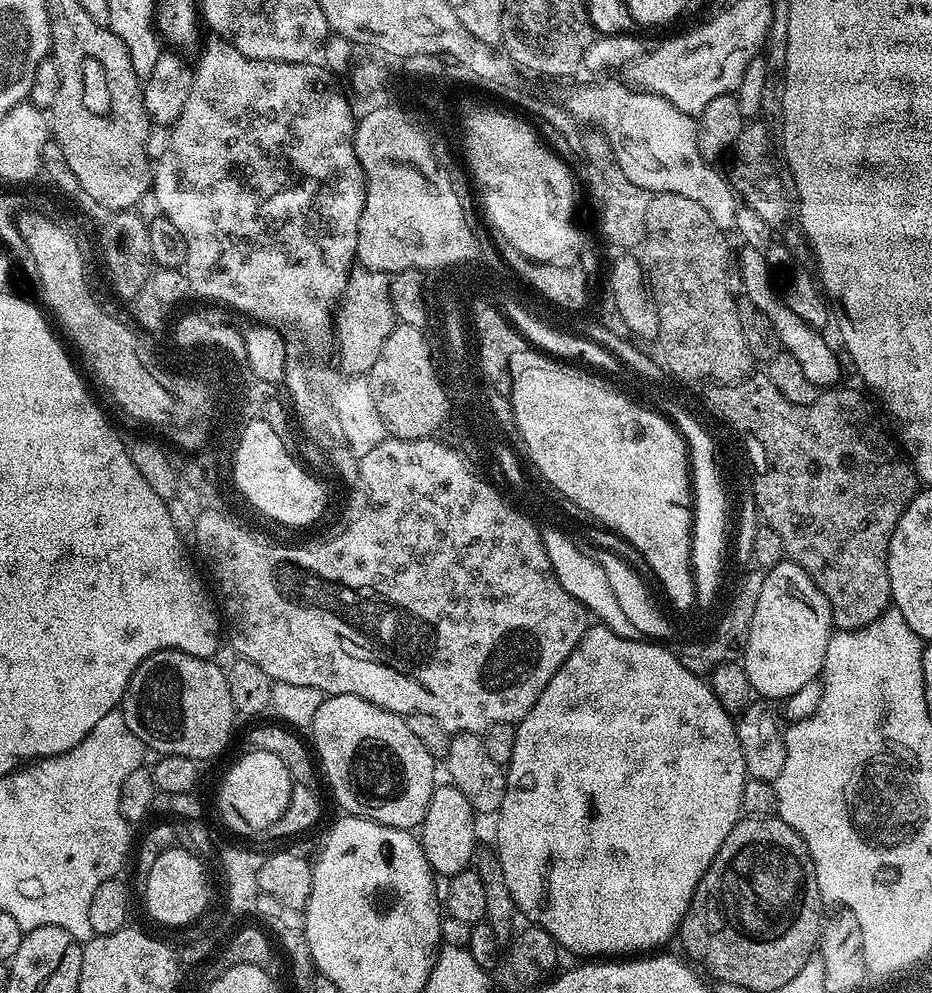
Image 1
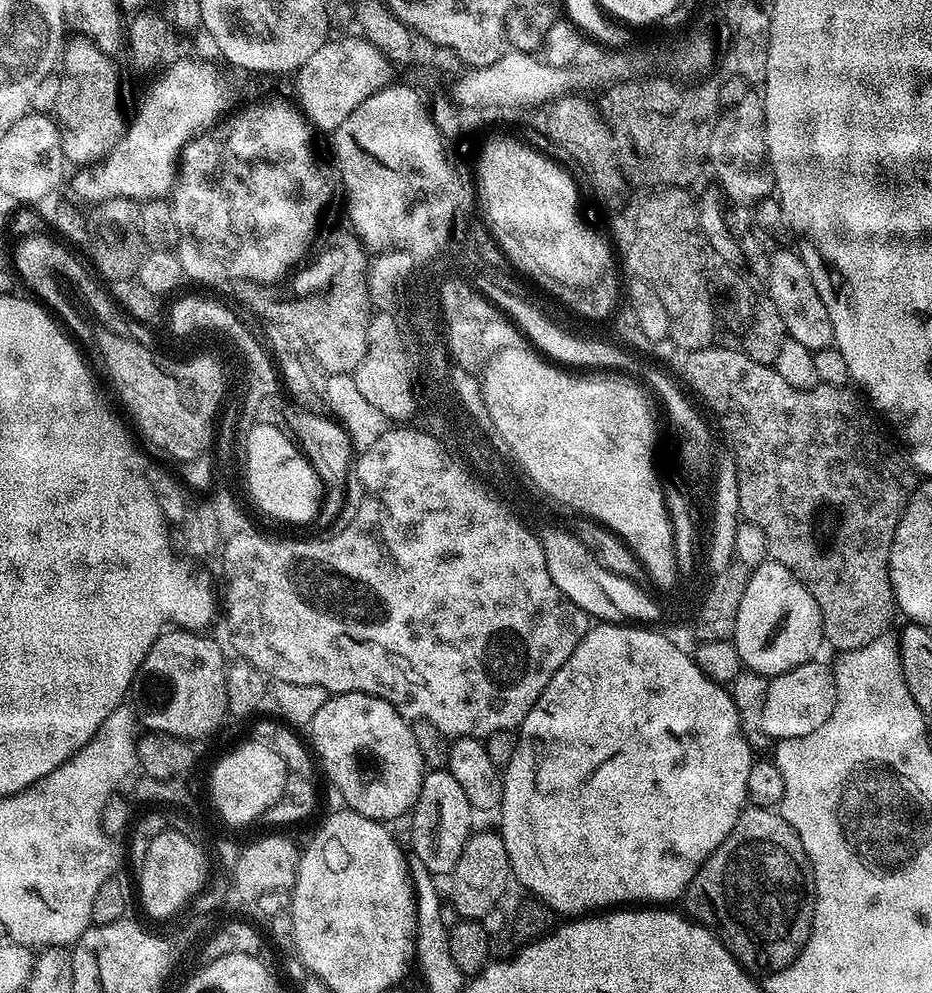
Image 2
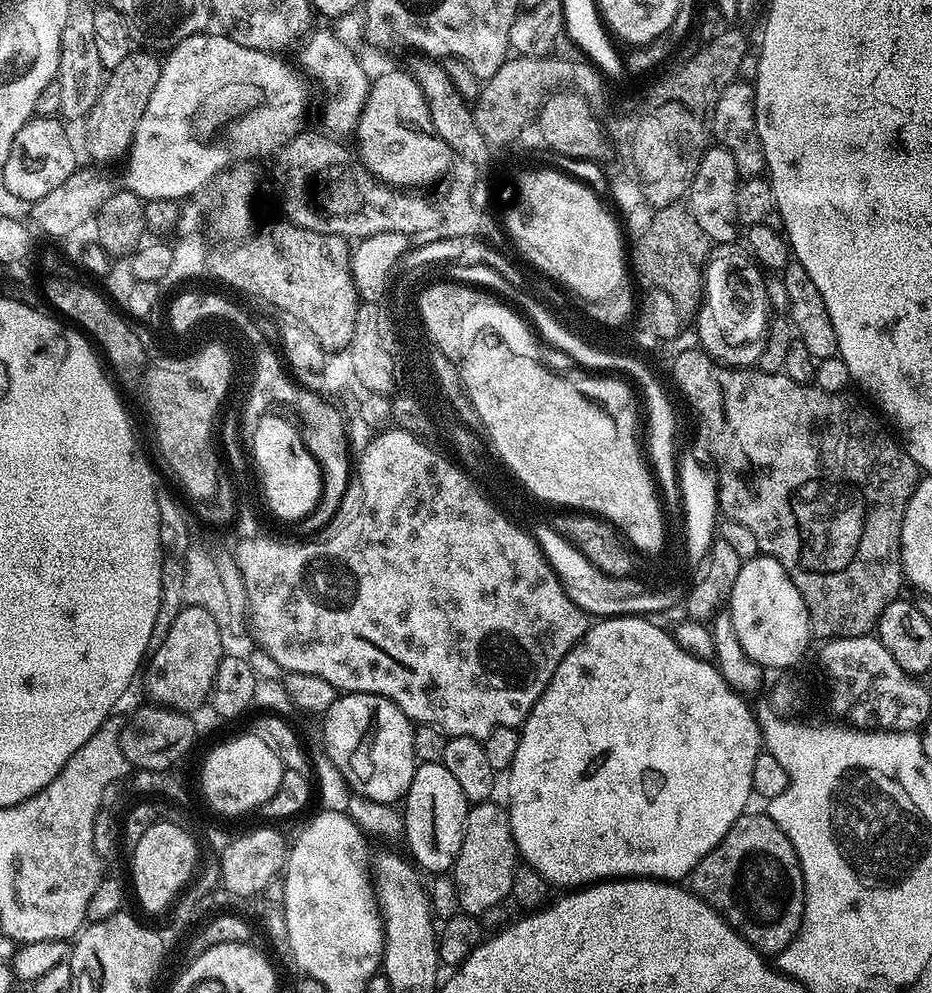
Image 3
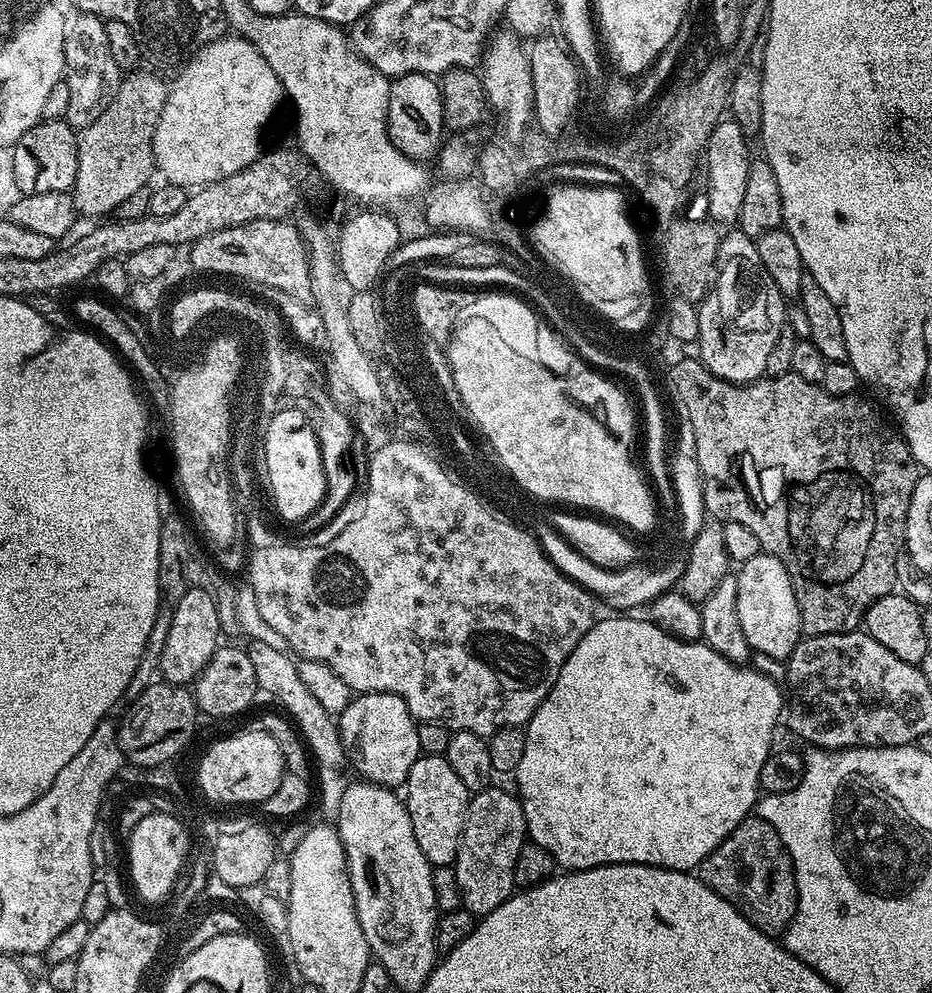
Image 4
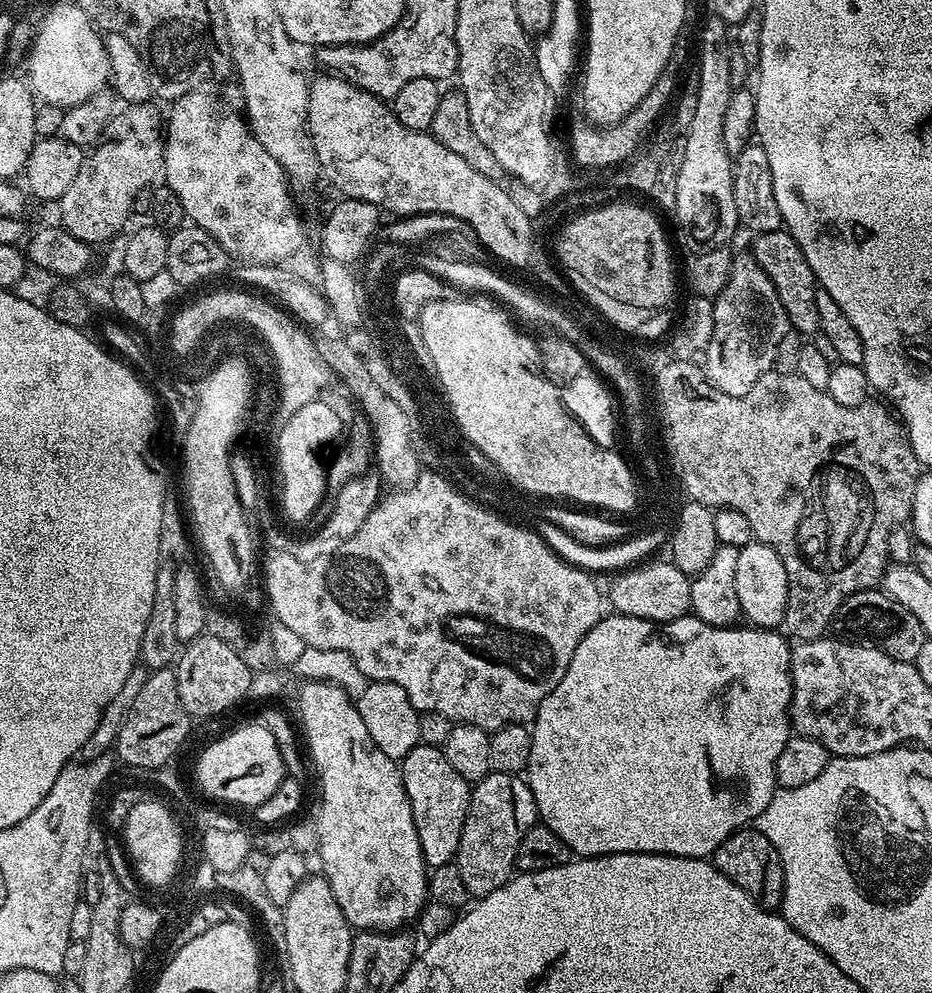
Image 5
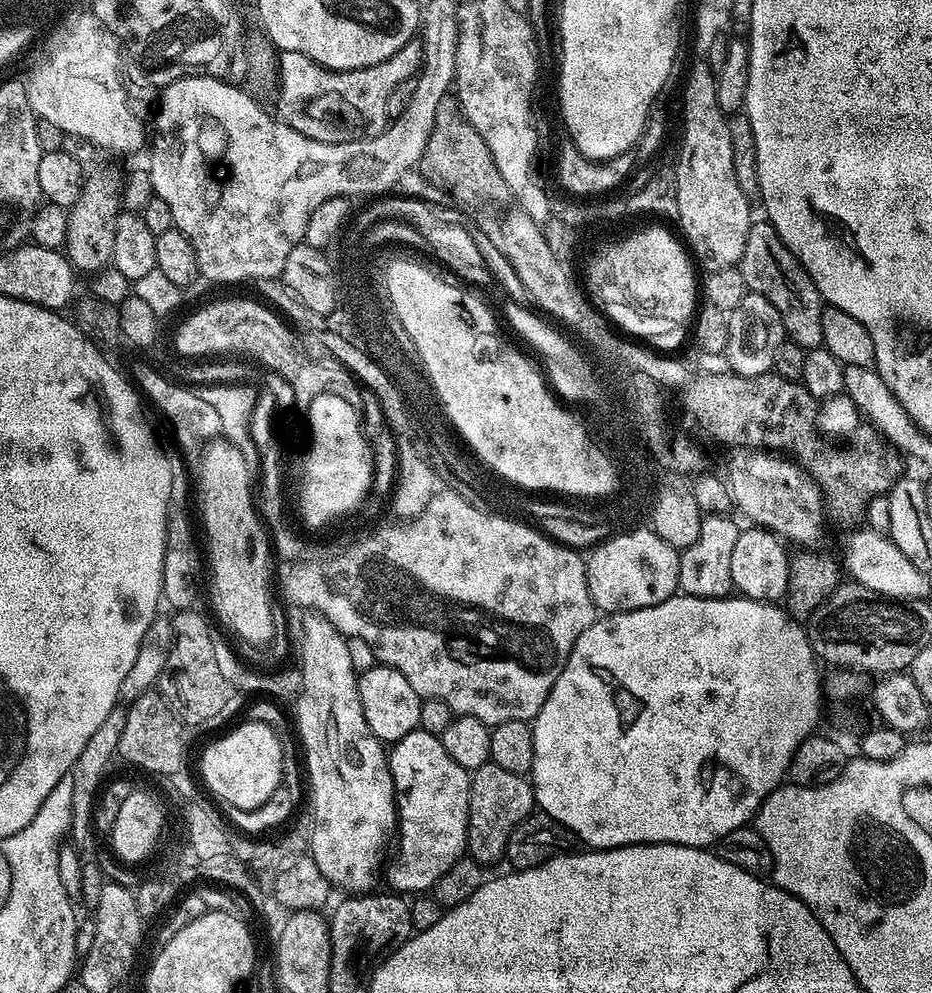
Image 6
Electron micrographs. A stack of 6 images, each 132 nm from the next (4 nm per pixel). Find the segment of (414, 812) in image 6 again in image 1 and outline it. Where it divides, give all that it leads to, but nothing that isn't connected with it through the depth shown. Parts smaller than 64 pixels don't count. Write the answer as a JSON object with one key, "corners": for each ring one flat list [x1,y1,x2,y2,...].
{"corners":[[450,782,442,784,433,787,432,801,424,815,424,823,418,829,418,839,433,873,437,877,451,878,473,863,472,851,476,848,478,816,472,811,470,802,466,802,462,790,458,790]]}

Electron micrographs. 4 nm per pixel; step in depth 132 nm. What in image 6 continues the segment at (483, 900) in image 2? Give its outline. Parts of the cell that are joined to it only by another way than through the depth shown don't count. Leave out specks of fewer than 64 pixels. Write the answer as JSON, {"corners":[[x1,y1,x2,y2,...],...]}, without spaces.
{"corners":[[494,763,483,764,479,770,471,773,472,785,468,795,468,847,467,855,482,866,489,866,495,860,503,861,508,851,508,839,513,830,534,811,532,785,518,774,510,774,510,770,502,770,502,766]]}

